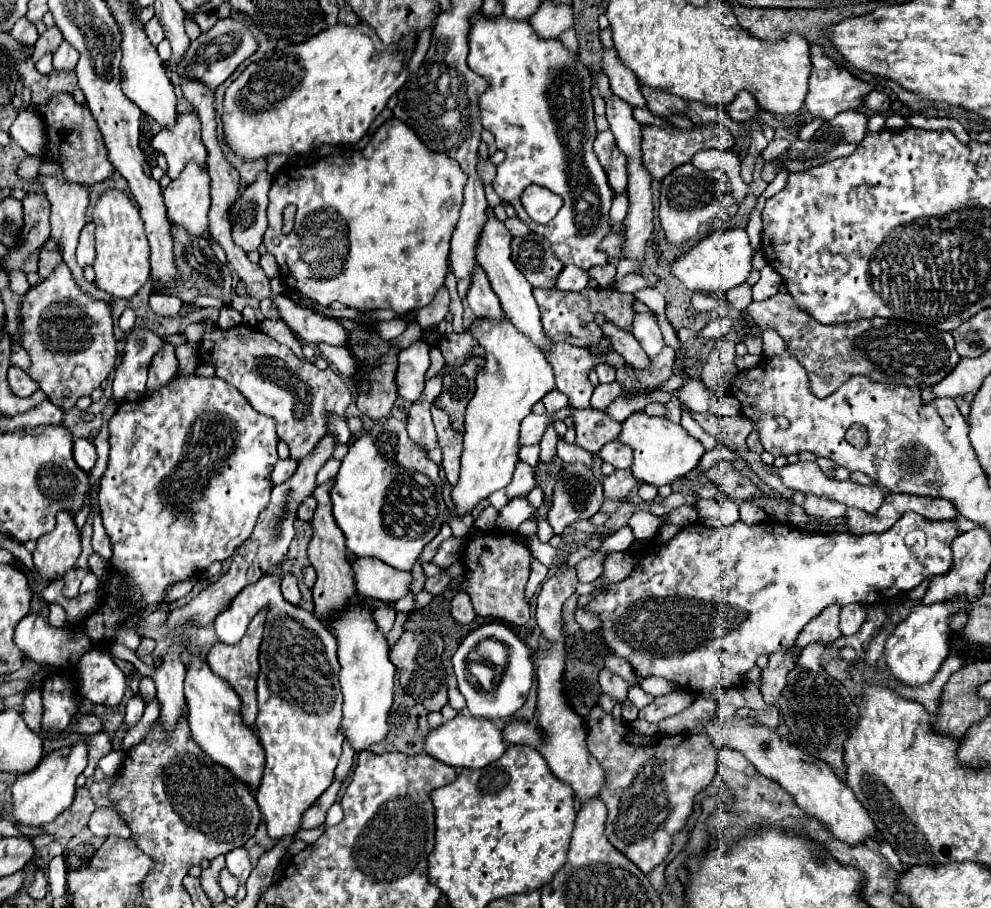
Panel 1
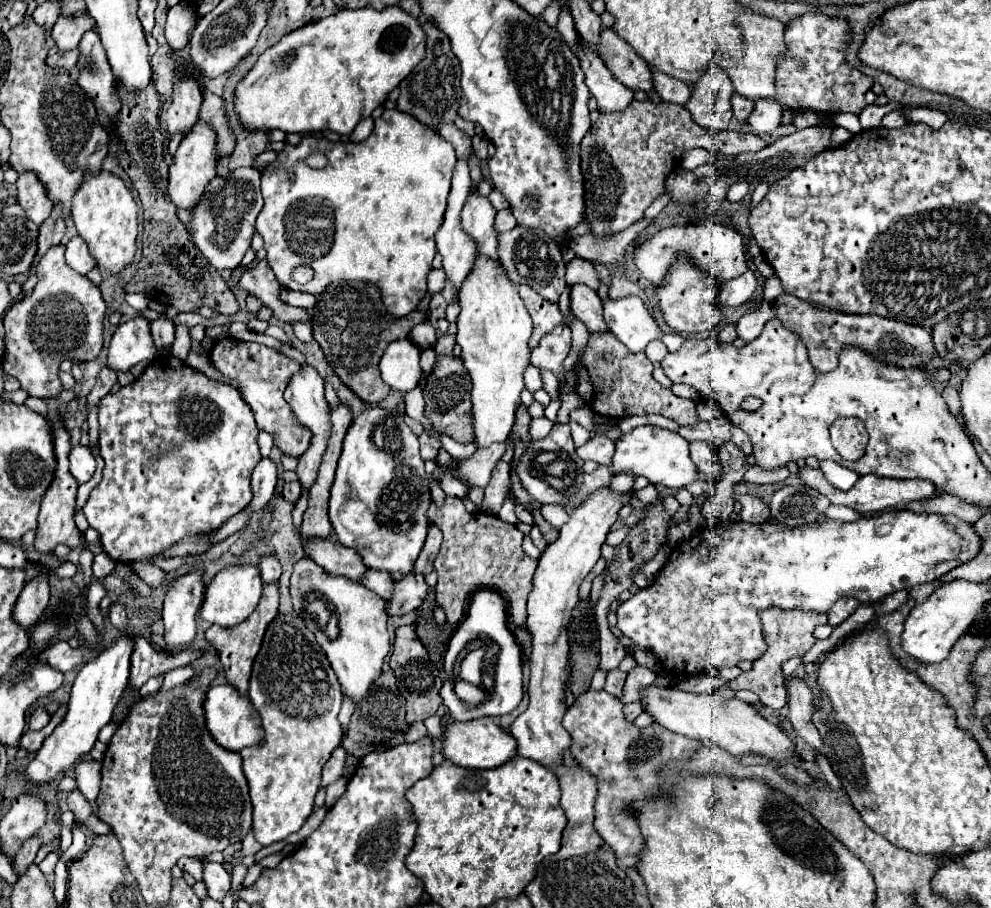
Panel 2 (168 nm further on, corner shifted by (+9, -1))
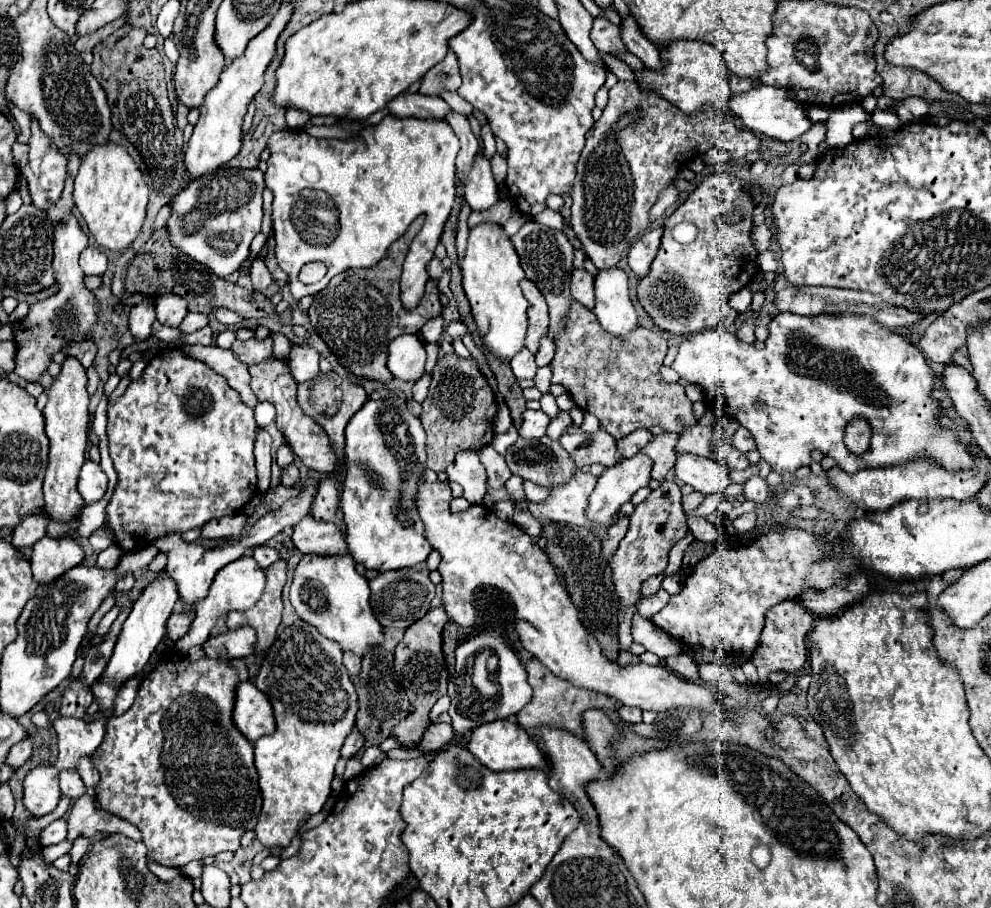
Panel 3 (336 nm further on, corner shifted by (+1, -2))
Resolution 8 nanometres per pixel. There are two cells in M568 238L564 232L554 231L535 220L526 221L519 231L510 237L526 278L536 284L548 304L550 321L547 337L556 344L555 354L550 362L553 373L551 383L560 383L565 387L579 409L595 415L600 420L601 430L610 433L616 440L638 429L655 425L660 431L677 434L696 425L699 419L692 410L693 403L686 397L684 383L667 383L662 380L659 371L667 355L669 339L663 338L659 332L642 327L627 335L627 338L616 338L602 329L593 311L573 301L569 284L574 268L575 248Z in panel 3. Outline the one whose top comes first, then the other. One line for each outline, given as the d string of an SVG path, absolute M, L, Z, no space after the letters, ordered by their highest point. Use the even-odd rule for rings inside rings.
M535 220L526 221L519 231L510 237L526 278L536 284L546 299L550 316L547 337L555 344L559 336L564 334L568 310L573 302L569 284L574 268L575 248L568 238L564 232L554 231Z
M573 301L568 310L564 334L557 339L555 354L550 362L553 373L551 383L560 383L565 387L579 409L595 415L600 420L601 430L610 433L616 440L638 429L655 425L660 431L680 434L687 427L696 425L699 419L692 410L693 403L686 397L684 383L667 383L662 380L659 369L663 365L669 345L669 339L663 338L659 332L642 327L627 335L627 338L609 335L602 329L593 311Z

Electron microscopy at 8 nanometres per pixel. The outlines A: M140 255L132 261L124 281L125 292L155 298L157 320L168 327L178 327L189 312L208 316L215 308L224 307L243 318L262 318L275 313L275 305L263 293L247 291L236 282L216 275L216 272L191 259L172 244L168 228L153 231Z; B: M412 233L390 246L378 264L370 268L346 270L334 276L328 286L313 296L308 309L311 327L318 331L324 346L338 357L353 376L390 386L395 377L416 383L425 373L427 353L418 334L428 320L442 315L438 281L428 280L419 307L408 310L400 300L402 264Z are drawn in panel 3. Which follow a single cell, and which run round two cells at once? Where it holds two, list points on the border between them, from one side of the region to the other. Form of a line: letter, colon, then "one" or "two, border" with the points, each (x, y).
A: two, border (155, 298), (162, 294), (178, 294), (186, 303), (188, 312)
B: two, border (417, 335), (415, 333), (399, 334), (387, 346), (386, 366), (394, 377)

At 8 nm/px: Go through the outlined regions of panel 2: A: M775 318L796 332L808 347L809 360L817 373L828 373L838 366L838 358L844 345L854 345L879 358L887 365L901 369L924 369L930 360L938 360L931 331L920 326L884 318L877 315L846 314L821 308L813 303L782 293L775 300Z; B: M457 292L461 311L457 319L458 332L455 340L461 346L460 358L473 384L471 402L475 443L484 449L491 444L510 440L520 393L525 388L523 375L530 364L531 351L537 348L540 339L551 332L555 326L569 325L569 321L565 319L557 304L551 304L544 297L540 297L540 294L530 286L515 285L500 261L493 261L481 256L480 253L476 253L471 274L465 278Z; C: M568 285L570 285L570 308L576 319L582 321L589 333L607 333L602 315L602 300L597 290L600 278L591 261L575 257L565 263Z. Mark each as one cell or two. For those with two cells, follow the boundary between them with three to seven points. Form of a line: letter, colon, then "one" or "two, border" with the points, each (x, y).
A: one
B: two, border (518, 286), (518, 295), (529, 316), (530, 334), (527, 346), (530, 351)
C: two, border (570, 286), (581, 282), (596, 291)

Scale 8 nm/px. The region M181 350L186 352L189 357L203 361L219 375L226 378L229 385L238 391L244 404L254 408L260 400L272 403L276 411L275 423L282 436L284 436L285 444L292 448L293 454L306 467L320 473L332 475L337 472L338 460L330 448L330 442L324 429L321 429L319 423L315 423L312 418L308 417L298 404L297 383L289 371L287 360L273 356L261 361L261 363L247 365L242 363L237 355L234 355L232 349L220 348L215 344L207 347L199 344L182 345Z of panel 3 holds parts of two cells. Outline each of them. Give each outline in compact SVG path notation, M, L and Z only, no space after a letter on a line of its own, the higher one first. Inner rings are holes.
M212 344L204 345L182 345L181 350L186 355L198 361L203 361L209 365L219 375L226 378L229 385L238 391L244 404L254 408L260 400L256 398L251 389L251 377L249 375L249 365L242 363L232 349L225 349Z
M273 356L261 363L249 365L248 371L251 377L251 389L256 398L272 403L275 407L276 426L284 436L285 444L292 448L293 454L306 467L314 471L332 475L337 472L338 460L330 448L330 442L324 429L321 429L319 423L315 423L312 418L308 417L298 404L297 383L289 371L287 360Z

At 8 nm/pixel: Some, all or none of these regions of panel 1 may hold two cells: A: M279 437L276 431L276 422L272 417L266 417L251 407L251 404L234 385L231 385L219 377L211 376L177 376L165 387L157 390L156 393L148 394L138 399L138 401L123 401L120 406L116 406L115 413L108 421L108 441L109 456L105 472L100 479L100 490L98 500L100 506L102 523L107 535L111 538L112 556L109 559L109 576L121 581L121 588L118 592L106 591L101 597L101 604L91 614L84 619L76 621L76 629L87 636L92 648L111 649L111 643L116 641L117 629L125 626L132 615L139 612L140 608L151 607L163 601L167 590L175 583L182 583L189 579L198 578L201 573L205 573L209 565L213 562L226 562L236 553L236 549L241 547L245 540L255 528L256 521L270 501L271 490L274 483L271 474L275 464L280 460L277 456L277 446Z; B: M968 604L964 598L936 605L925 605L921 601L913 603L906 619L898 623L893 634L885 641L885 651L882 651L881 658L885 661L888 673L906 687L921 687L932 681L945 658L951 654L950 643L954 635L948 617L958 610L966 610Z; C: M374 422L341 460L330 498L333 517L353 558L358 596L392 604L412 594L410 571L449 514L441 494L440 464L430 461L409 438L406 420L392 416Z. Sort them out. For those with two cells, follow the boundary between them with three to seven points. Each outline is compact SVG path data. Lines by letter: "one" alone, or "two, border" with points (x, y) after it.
A: one
B: one
C: two, border (353, 558), (373, 556), (394, 568), (409, 572)

